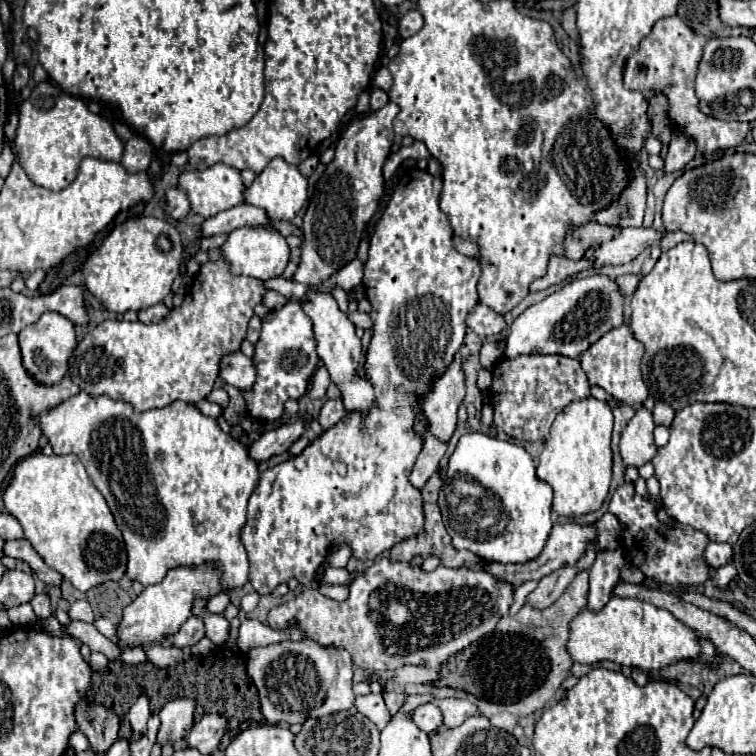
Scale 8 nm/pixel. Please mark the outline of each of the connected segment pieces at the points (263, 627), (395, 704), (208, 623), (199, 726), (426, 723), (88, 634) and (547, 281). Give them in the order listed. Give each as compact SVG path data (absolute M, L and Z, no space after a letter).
M244 620L240 626L238 646L242 652L246 652L254 646L268 646L268 644L276 644L282 640L302 640L302 638L306 638L306 636L296 628L288 630L288 632L280 632L258 620Z
M384 694L384 702L386 702L386 706L388 706L388 710L390 710L390 714L396 714L398 712L398 708L404 704L404 694Z
M196 602L196 608L192 608L192 616L198 616L204 620L206 636L216 644L222 646L228 640L230 634L230 622L224 618L224 614L210 614L206 608L208 602Z
M222 714L202 716L202 720L192 726L190 736L186 738L186 746L198 748L202 754L212 754L226 732L226 724L228 720Z
M432 702L418 706L418 708L412 712L410 718L412 718L414 724L416 724L422 732L426 732L426 734L436 732L436 730L442 726L442 714L440 714L440 710L436 708L436 704L432 704Z
M72 620L68 626L64 626L68 634L72 634L74 638L78 638L82 644L90 646L90 650L102 652L108 660L120 660L120 648L116 644L112 644L112 640L108 640L106 636L102 636L94 624L88 622L80 622L80 620Z
M550 256L546 276L534 280L532 286L530 286L530 290L532 290L532 292L536 292L536 290L546 290L548 286L560 284L560 282L564 282L564 280L568 280L568 278L572 278L572 276L578 276L578 274L590 270L590 268L594 268L594 266L592 266L592 262L590 262L588 258L582 258L582 260L574 262L574 260L566 258L566 256Z

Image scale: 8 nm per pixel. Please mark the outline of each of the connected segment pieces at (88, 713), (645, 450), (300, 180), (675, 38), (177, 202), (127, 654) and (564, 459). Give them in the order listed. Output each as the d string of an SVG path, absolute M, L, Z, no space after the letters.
M82 698L76 704L76 724L88 738L92 750L106 752L118 738L120 718L106 706L92 704L88 698Z
M638 408L636 416L628 422L620 438L620 456L624 466L640 468L642 464L654 458L656 444L652 430L654 430L652 412L648 412L646 408Z
M274 158L258 176L256 180L244 188L244 200L266 210L268 218L272 220L292 220L296 212L304 206L308 198L308 180L298 172L296 166L286 164L282 158Z
M678 16L662 18L660 22L654 24L652 32L640 42L640 50L626 60L624 86L642 92L646 98L652 98L656 90L662 90L670 100L670 116L676 122L676 128L682 128L686 136L694 138L700 152L712 154L718 150L736 148L740 142L744 142L744 138L750 132L750 124L716 120L698 110L696 106L698 98L694 94L694 78L706 42L708 40L702 34L692 32Z
M170 188L164 192L164 212L170 214L174 220L182 220L190 212L190 204L186 194L178 188Z
M124 648L122 650L122 662L128 662L128 664L140 664L140 662L146 662L146 650L144 648Z
M594 396L570 402L554 420L552 434L538 460L538 478L554 488L554 512L560 516L582 516L602 506L612 480L612 410L608 402Z

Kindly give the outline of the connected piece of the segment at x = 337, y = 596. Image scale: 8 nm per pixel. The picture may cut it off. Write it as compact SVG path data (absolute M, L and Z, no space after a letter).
M320 584L320 588L318 588L324 596L328 596L328 598L332 598L332 600L338 600L338 602L342 602L342 600L346 600L348 598L348 588L346 586L330 586L330 584Z

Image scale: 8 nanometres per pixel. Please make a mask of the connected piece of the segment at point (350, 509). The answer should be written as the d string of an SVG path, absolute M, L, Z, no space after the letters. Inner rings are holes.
M428 170L408 172L396 186L370 238L370 256L364 266L362 286L372 304L372 340L364 362L364 378L374 388L372 410L368 414L346 412L332 430L316 436L302 454L264 470L250 496L248 520L240 540L250 560L250 584L258 594L270 594L290 578L296 578L300 584L310 584L326 564L326 558L342 544L348 544L352 556L364 562L388 552L396 542L424 532L422 494L408 478L424 444L422 434L414 432L416 398L428 394L428 382L448 370L448 362L452 362L462 346L466 334L464 320L478 304L476 284L480 278L480 264L474 258L462 256L452 244L454 230L438 206L440 192L442 178L432 176ZM334 460L346 462L346 476L338 476L332 464Z

